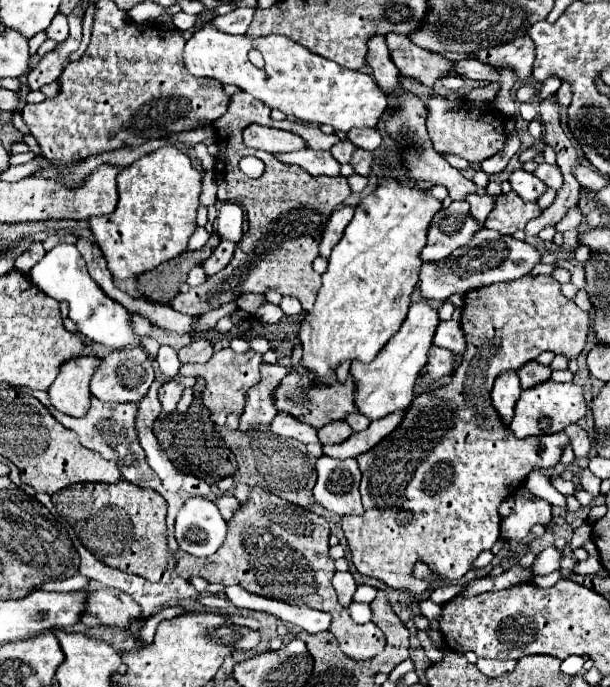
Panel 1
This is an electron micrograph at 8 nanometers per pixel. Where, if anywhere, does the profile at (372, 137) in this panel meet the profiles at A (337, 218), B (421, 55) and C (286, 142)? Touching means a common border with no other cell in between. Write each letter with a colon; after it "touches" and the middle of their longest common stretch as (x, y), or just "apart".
A: apart
B: apart
C: apart

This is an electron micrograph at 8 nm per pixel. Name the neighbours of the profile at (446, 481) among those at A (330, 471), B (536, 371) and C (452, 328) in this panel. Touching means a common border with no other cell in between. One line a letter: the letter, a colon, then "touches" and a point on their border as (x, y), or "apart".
A: touches (359, 493)
B: touches (525, 363)
C: touches (464, 339)

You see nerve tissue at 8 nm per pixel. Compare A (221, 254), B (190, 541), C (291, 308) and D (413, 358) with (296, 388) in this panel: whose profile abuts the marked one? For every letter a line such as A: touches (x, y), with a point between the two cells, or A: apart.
A: apart
B: apart
C: apart
D: touches (353, 393)

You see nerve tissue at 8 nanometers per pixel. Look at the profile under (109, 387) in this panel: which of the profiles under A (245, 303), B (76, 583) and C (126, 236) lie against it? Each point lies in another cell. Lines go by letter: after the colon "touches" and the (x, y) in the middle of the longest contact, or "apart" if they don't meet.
A: apart
B: apart
C: apart

